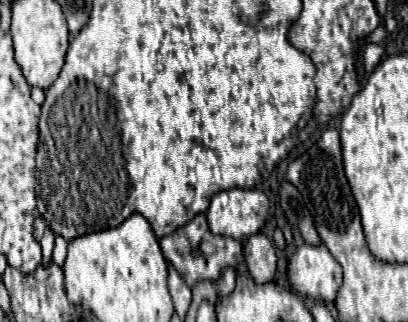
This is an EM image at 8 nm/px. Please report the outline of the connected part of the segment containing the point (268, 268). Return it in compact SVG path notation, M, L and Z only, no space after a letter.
M254 234L244 242L244 258L250 276L256 284L272 282L277 270L277 256L274 244L264 234Z

